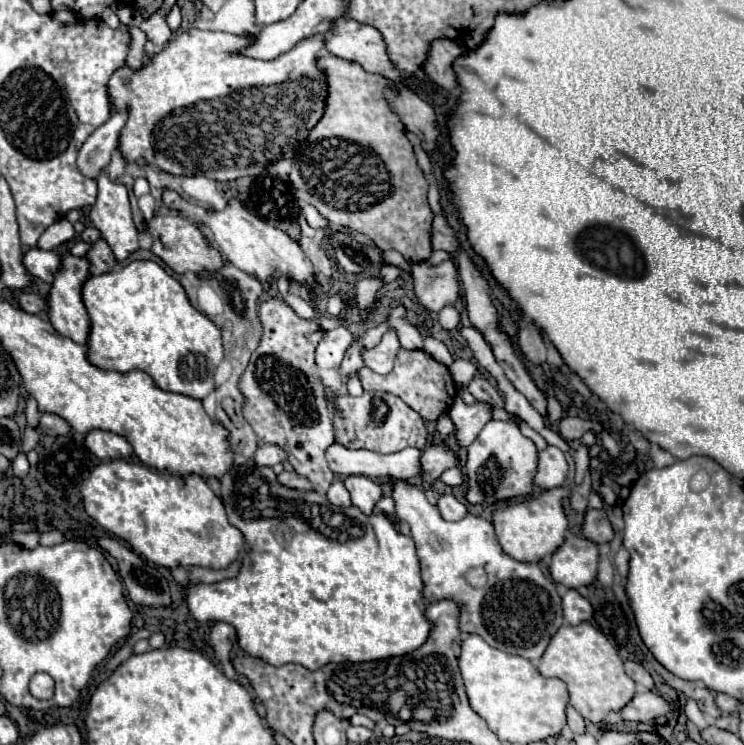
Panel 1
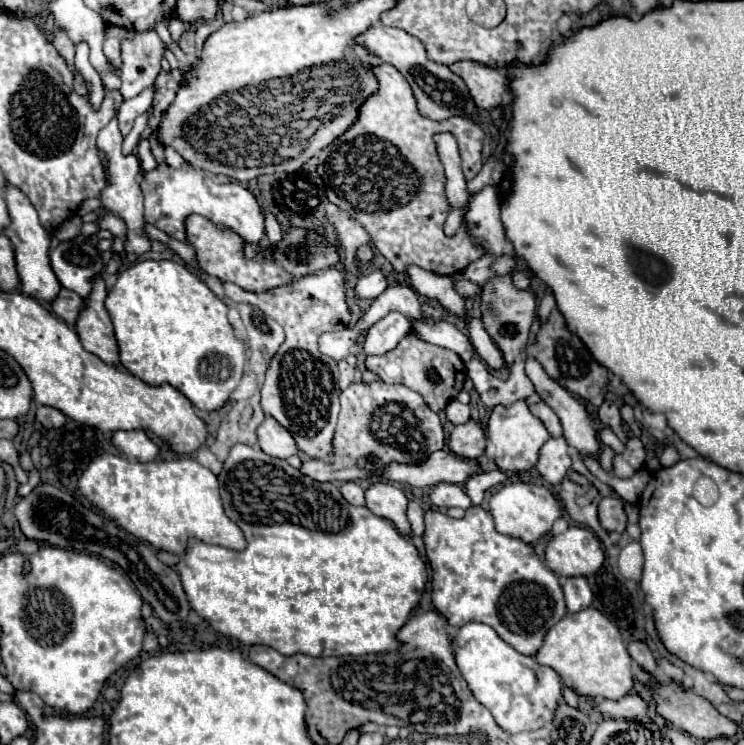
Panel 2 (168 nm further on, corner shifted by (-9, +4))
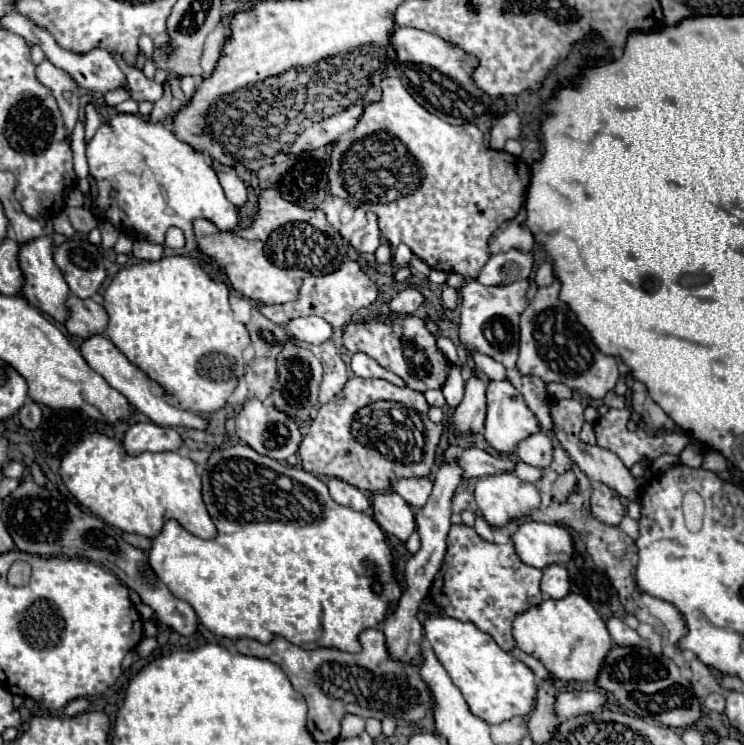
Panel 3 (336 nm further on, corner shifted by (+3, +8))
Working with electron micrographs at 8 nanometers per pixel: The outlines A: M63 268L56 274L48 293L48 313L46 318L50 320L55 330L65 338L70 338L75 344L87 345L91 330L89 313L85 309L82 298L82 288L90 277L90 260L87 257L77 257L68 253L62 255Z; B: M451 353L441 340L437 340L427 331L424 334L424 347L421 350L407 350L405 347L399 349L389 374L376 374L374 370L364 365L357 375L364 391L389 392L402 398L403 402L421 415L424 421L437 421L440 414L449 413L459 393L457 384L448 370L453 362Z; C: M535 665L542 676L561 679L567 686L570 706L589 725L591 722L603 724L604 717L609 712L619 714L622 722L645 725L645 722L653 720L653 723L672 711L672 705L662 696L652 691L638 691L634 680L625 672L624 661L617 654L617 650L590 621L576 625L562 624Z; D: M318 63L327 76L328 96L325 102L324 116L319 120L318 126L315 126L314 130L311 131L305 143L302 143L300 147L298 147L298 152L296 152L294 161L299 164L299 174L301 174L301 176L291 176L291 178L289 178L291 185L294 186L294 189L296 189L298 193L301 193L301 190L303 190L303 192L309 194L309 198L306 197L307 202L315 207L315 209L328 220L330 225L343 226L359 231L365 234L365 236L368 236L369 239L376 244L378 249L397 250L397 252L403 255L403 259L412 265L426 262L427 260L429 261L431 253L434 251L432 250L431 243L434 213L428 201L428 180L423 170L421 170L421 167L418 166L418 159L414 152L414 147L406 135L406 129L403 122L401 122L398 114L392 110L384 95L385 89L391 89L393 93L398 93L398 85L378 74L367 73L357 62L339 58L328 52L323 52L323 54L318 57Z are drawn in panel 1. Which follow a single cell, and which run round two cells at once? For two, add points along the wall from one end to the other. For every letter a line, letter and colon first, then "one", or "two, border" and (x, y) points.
A: one
B: two, border (422, 349), (435, 358), (447, 367)
C: two, border (638, 691), (626, 703), (615, 712)
D: one

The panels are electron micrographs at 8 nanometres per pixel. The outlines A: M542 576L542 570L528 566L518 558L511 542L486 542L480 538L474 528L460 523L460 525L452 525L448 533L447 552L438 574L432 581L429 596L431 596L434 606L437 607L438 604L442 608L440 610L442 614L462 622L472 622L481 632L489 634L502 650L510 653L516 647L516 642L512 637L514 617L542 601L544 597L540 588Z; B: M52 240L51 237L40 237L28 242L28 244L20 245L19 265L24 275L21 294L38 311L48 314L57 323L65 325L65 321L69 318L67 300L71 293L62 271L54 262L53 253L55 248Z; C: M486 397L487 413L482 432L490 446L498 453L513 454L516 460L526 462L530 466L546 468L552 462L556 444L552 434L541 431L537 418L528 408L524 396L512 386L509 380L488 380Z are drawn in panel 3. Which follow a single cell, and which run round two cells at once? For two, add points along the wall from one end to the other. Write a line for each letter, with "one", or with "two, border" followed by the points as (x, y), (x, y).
A: one
B: one
C: two, border (541, 431), (531, 433), (525, 437), (517, 445), (513, 454)

